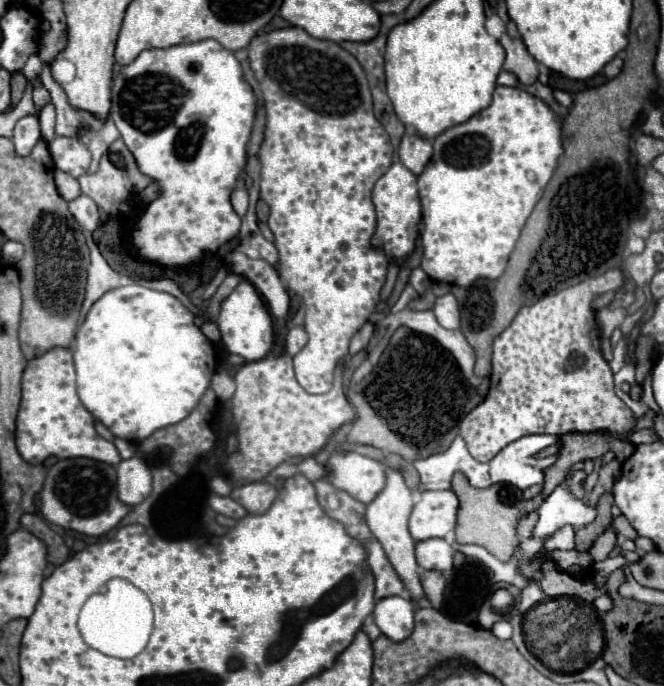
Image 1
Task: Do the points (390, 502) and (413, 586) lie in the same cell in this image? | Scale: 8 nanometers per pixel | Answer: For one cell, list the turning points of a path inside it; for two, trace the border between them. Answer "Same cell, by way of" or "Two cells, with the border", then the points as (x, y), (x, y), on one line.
Same cell, by way of (405, 543)

